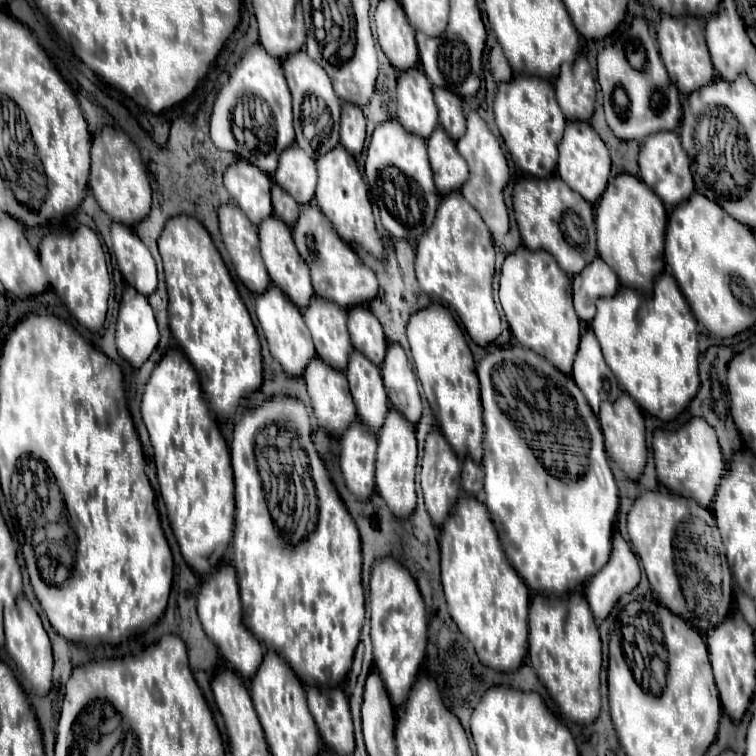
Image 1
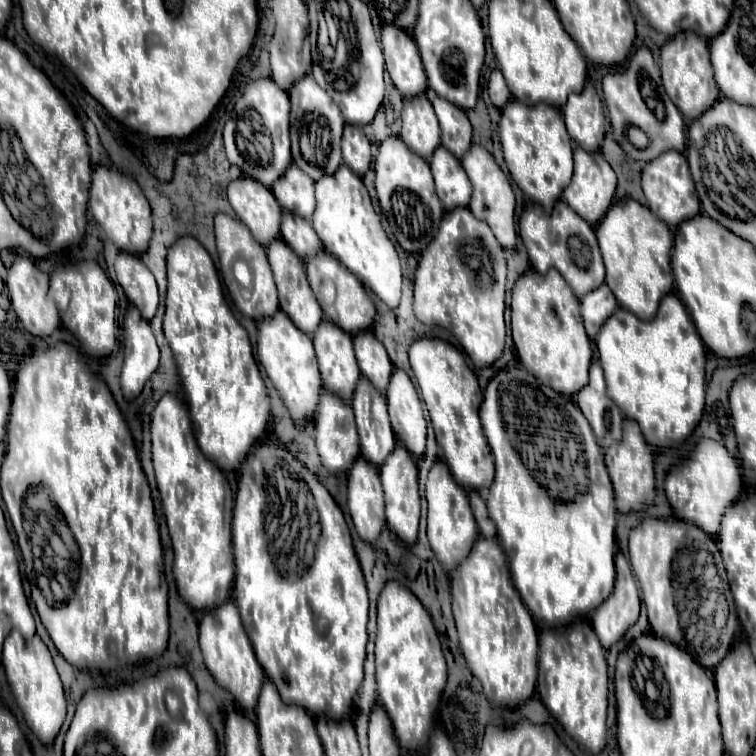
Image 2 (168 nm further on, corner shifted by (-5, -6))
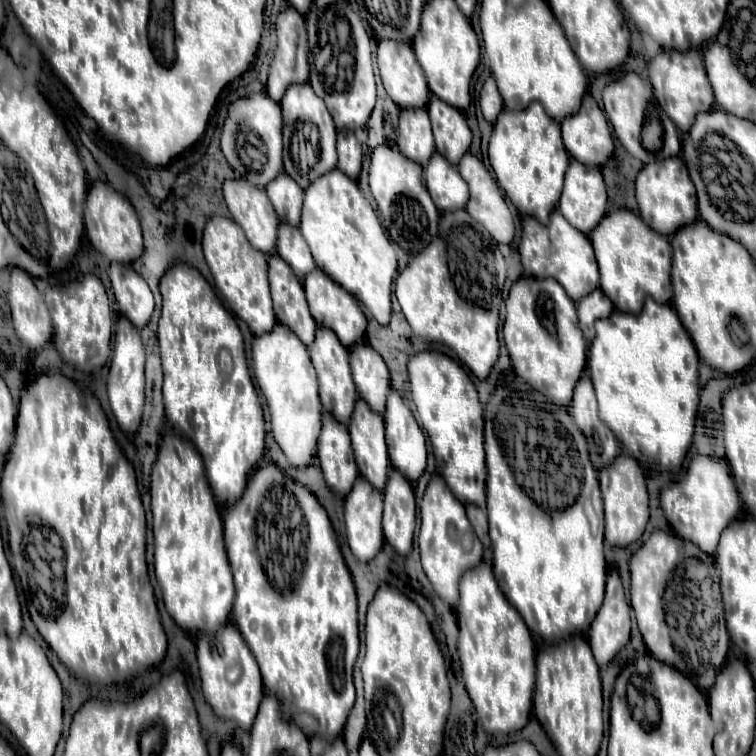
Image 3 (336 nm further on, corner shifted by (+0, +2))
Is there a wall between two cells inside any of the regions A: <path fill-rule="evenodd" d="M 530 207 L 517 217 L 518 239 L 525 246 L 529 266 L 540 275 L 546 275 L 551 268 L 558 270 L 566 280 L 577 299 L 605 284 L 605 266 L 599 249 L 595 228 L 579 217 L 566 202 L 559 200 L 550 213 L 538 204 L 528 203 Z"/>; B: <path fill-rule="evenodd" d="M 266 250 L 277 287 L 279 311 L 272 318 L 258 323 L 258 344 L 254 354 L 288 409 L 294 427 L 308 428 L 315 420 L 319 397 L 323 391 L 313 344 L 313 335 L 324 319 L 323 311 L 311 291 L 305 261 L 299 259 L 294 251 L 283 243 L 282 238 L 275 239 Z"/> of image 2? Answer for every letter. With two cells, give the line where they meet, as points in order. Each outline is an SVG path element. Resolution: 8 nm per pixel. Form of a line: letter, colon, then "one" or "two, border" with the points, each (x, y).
A: one
B: two, border (279, 310), (295, 325), (312, 338)

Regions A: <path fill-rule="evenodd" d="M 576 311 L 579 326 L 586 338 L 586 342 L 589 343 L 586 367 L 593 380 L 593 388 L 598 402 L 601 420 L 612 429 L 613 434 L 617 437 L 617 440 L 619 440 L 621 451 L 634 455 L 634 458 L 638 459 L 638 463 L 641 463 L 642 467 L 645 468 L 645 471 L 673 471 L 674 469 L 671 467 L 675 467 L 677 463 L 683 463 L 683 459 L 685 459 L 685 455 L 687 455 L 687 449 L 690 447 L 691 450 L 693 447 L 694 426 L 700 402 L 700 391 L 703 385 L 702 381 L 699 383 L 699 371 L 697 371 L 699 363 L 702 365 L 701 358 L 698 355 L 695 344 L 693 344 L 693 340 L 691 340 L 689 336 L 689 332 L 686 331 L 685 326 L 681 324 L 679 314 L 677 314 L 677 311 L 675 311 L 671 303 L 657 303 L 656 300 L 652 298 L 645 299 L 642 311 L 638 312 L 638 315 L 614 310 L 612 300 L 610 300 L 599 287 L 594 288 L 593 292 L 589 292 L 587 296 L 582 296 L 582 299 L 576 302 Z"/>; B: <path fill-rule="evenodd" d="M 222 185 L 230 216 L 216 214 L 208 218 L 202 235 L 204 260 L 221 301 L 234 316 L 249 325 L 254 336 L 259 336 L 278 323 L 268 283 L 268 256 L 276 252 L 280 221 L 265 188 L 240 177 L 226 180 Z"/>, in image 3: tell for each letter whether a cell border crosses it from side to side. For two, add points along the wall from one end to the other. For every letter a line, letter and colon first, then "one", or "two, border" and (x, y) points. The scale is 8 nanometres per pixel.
A: two, border (613, 309), (610, 314), (598, 318), (593, 323), (593, 337), (589, 343)
B: two, border (229, 217), (241, 228), (248, 242), (267, 256)

